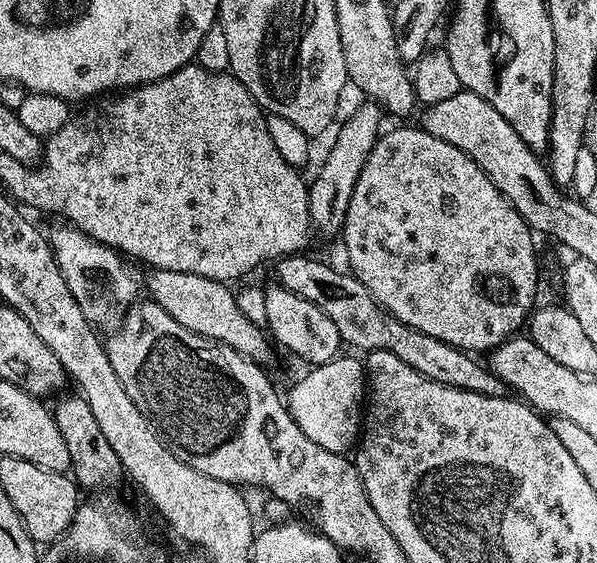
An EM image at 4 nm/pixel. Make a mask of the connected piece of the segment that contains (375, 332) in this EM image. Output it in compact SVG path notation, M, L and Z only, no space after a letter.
M308 254L281 256L275 261L276 276L279 287L298 294L298 298L306 298L338 326L338 334L345 345L361 348L367 354L374 350L386 350L402 358L406 366L414 366L418 374L426 374L434 382L442 382L442 386L454 386L458 390L470 390L474 394L487 396L503 396L506 389L503 382L492 373L487 363L480 364L475 355L463 352L460 348L450 346L438 338L430 338L430 334L422 334L422 330L414 330L406 326L406 322L398 322L394 314L390 314L362 286L358 277L351 271L339 272L320 260L311 260Z

